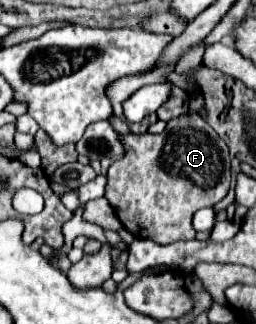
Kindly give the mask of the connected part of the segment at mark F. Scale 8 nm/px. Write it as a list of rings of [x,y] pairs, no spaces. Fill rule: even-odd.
[[[197,112],[171,118],[159,134],[121,134],[125,154],[107,172],[105,198],[135,238],[171,244],[195,238],[191,218],[199,208],[215,206],[229,192],[229,148]]]

